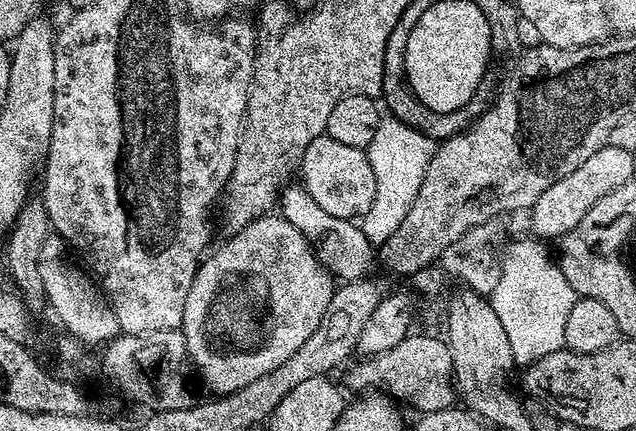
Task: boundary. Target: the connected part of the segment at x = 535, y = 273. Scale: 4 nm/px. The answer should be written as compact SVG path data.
M530 239L508 243L503 265L497 269L499 281L489 297L519 366L545 358L545 354L564 351L565 327L577 299L575 291L565 280L565 274L559 269L556 257L547 253L548 245Z

